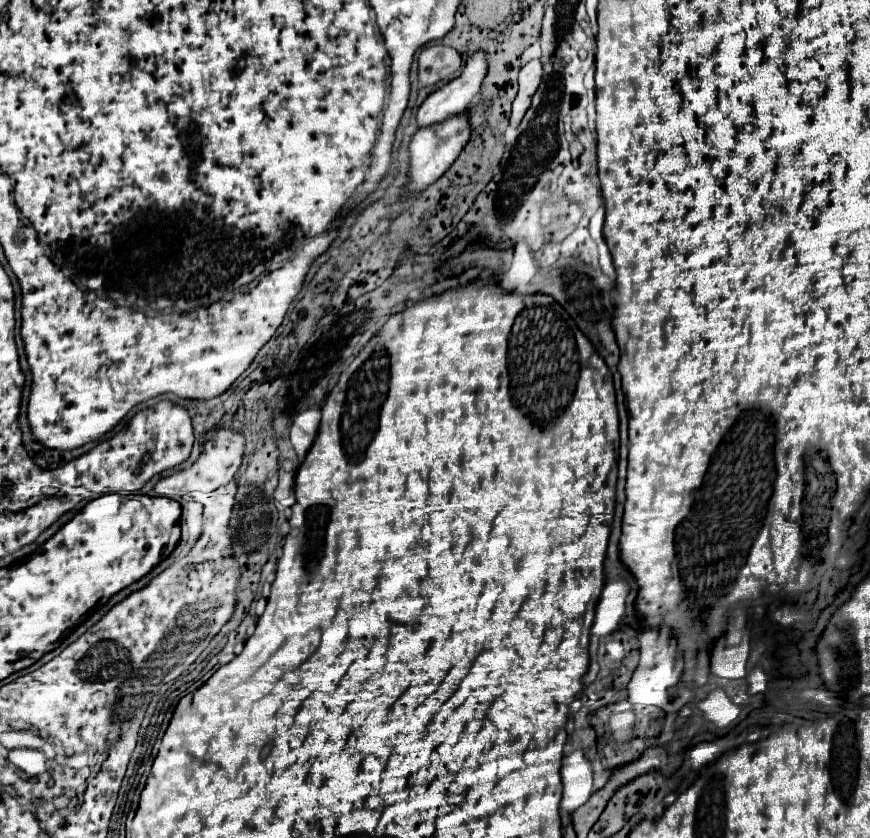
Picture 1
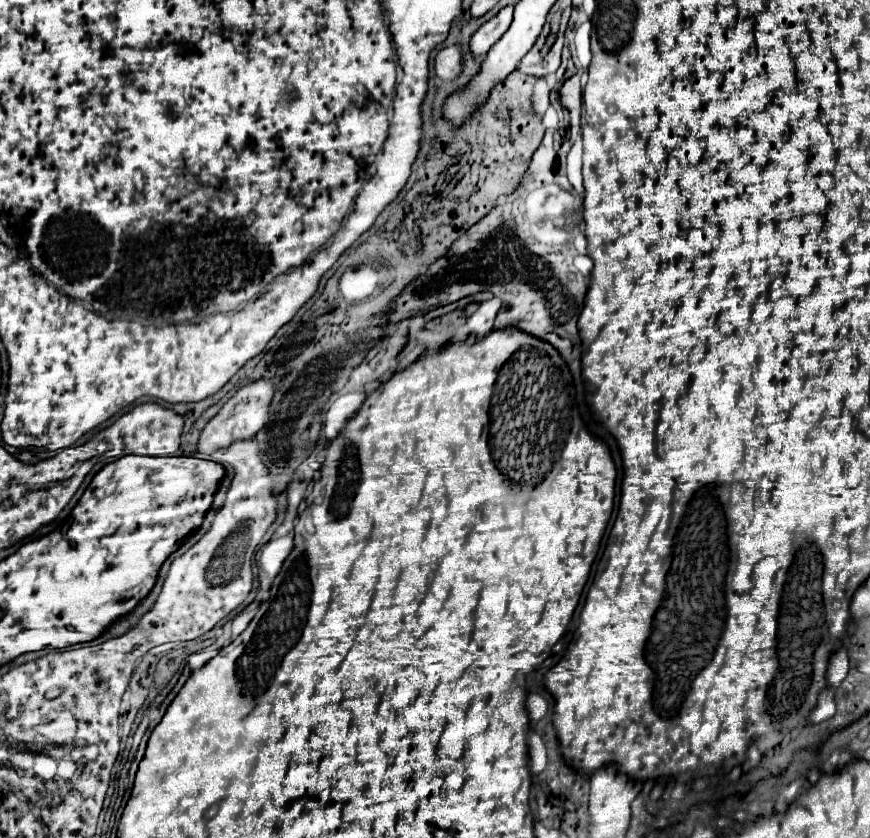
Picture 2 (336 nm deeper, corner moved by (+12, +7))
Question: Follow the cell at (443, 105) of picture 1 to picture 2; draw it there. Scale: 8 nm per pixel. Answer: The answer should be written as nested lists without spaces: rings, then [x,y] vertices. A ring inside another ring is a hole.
[[[506,6],[502,8],[492,20],[488,20],[486,24],[482,24],[470,38],[470,52],[474,58],[484,56],[492,44],[496,44],[500,40],[500,36],[508,30],[510,22],[512,22],[512,10],[514,6]]]

